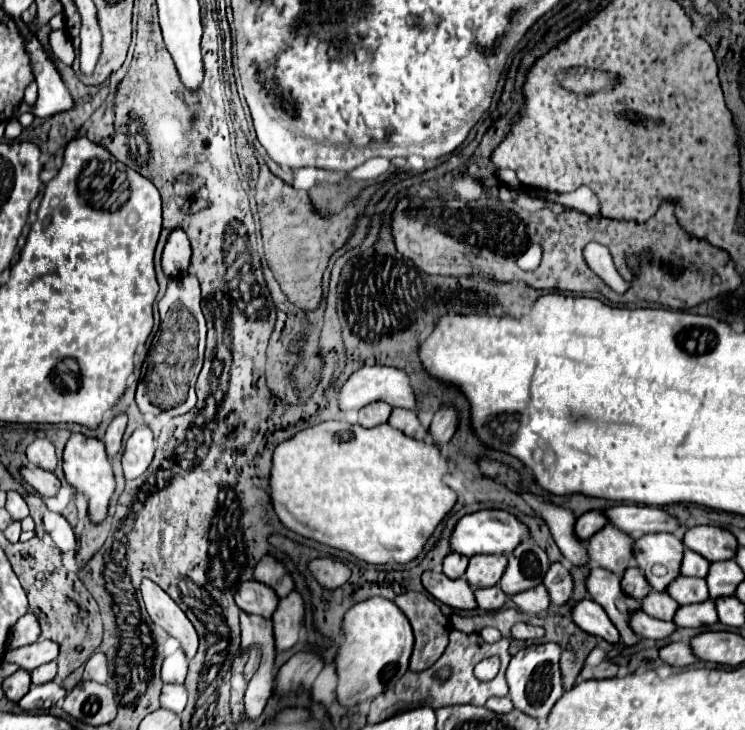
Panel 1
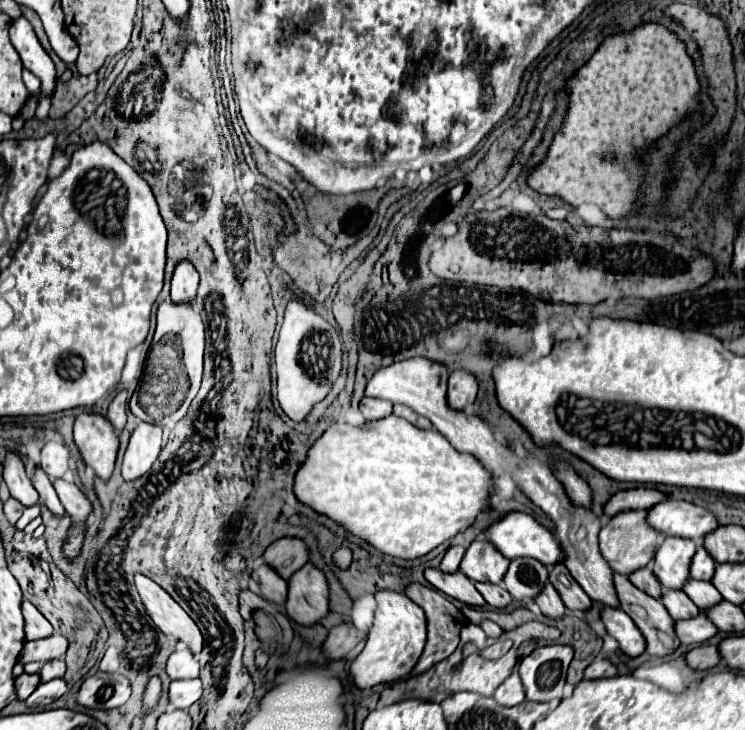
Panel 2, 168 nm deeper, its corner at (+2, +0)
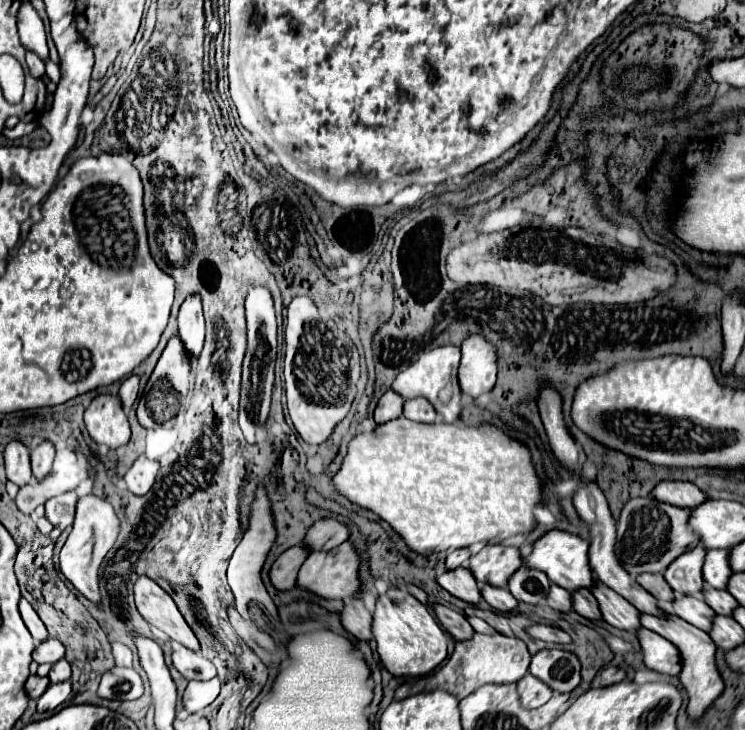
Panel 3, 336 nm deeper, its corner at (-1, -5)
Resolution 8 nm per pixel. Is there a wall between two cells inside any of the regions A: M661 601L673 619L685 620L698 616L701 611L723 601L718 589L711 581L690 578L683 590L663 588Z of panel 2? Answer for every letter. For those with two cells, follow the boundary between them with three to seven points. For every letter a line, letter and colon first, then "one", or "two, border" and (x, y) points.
A: two, border (683, 590), (691, 600), (701, 610)

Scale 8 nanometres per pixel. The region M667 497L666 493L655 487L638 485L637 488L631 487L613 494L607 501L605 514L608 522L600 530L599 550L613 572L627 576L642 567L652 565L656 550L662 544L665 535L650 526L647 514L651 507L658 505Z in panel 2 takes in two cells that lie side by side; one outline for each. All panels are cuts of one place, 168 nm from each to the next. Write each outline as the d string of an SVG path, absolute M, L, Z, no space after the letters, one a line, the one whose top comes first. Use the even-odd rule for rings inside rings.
M638 485L637 488L629 488L619 493L607 501L605 506L606 517L611 517L628 509L646 509L658 505L668 495L650 485Z
M628 509L608 517L599 534L599 550L613 572L630 575L642 567L652 565L656 550L662 544L665 535L647 521L648 510Z

